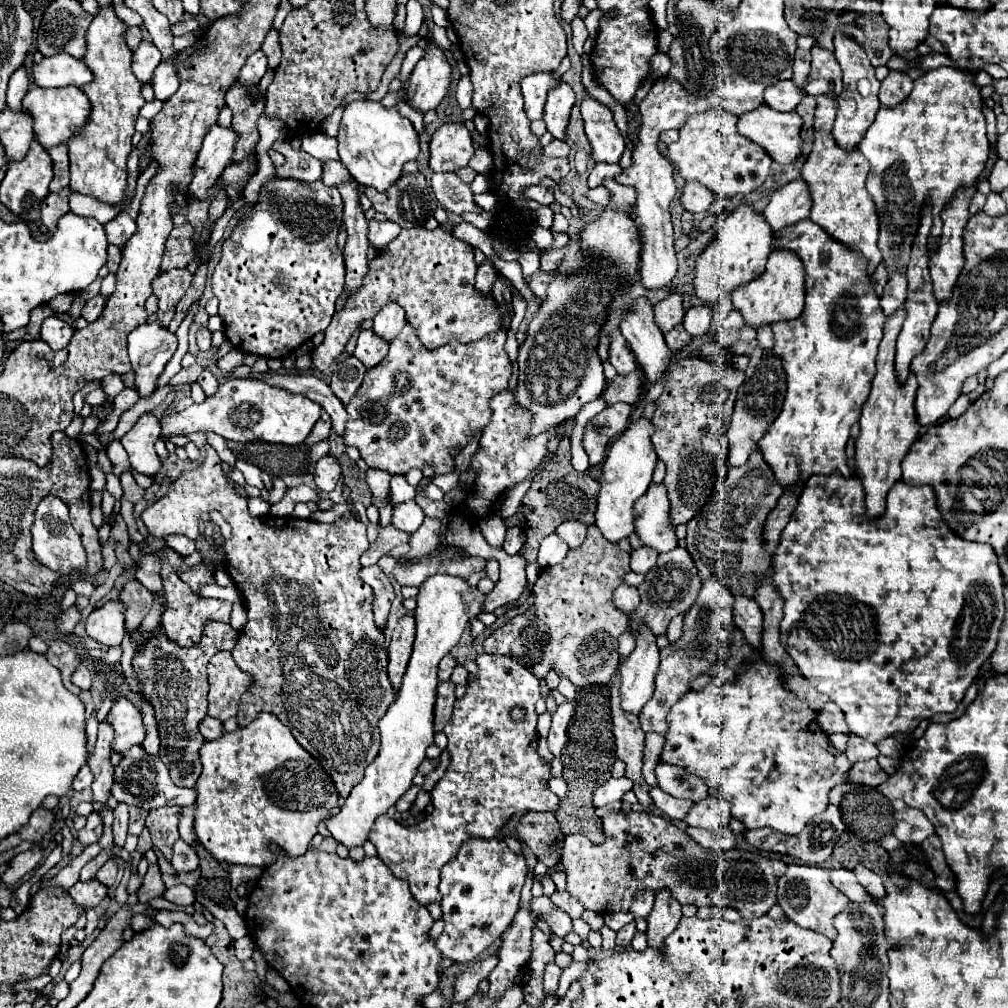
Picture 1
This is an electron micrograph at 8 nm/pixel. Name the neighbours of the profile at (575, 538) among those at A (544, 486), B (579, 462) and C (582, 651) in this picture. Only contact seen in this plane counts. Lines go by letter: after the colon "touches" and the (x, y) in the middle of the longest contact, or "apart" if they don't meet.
A: touches (571, 519)
B: apart
C: touches (584, 539)

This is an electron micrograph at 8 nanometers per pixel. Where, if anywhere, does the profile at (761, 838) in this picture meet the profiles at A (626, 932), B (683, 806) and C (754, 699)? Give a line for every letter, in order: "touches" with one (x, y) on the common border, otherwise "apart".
A: apart
B: apart
C: touches (785, 833)

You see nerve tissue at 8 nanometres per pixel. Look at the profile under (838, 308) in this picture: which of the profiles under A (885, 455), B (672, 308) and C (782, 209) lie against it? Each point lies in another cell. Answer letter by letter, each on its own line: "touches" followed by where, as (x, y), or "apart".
A: touches (875, 373)
B: apart
C: touches (790, 224)

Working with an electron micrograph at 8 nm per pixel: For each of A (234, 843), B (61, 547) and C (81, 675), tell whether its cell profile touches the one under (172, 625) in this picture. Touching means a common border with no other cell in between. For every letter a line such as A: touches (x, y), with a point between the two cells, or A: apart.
A: apart
B: apart
C: apart

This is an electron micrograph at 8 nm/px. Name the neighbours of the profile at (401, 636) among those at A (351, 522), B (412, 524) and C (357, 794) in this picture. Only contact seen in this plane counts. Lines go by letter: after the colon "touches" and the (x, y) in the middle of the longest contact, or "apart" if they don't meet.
A: touches (387, 674)
B: apart
C: touches (410, 654)

